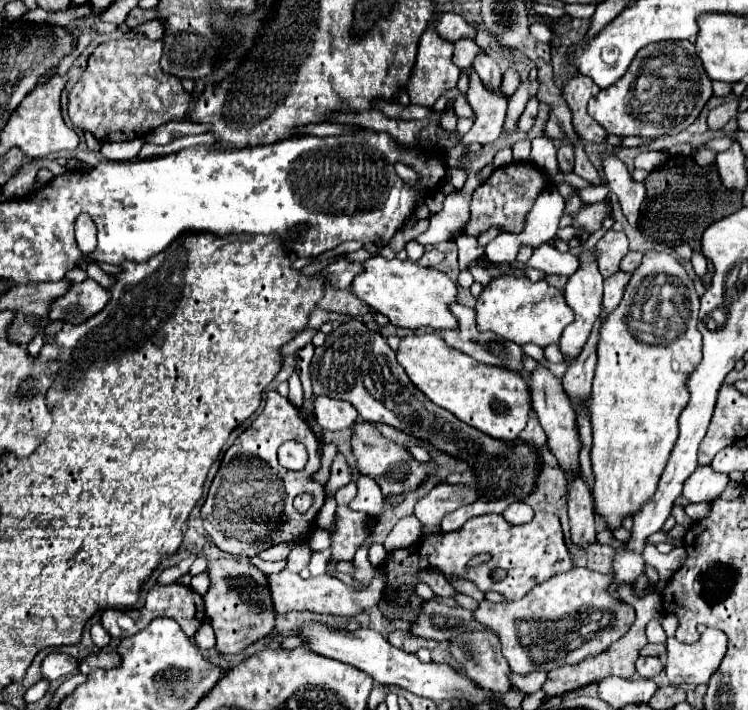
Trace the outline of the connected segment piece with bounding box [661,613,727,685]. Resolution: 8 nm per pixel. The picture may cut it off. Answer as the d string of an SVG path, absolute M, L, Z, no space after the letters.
M663 615L661 617L661 625L663 629L667 631L669 639L667 639L667 663L665 663L665 671L667 671L667 679L671 685L677 685L677 683L685 683L685 685L699 685L699 683L707 683L709 677L717 671L723 655L725 655L725 649L727 649L727 637L725 633L721 633L719 629L715 627L703 627L701 629L701 639L697 643L691 643L691 645L685 645L685 643L679 643L675 639L675 629L677 629L677 619L673 615Z

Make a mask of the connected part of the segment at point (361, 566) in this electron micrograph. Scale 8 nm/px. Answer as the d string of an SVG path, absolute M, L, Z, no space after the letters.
M367 539L367 541L359 547L359 551L355 553L355 559L353 559L353 563L355 563L355 567L357 567L353 579L359 581L359 583L365 583L365 585L371 583L373 573L375 573L373 565L371 565L369 559L367 559L367 547L369 547L369 543L371 543L371 539Z

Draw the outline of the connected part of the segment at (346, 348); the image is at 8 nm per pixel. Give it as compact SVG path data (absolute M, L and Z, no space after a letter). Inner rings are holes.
M349 317L335 325L325 343L315 347L309 373L315 395L343 399L357 409L361 419L371 423L387 423L409 435L425 439L433 447L461 457L469 463L469 467L475 469L475 489L479 491L481 499L455 509L451 515L445 515L441 521L443 531L457 531L471 517L503 513L507 505L513 501L523 501L535 489L535 477L539 469L535 445L513 445L509 441L493 439L459 421L453 413L437 407L411 383L405 369L395 359L395 351L387 345L387 339L379 331L369 329L363 321Z

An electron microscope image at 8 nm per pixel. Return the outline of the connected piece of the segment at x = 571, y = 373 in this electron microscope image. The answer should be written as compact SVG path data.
M599 319L593 327L593 333L583 349L583 353L569 365L569 369L563 375L563 389L569 395L575 415L577 415L577 431L581 439L581 451L579 451L579 465L583 479L589 487L593 487L593 469L591 469L591 423L589 423L589 393L591 393L591 381L593 371L597 363L597 339L599 339L599 327L603 319Z

